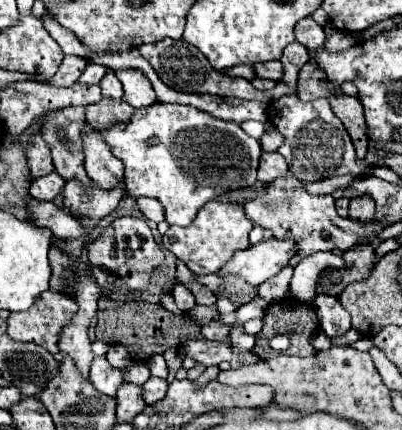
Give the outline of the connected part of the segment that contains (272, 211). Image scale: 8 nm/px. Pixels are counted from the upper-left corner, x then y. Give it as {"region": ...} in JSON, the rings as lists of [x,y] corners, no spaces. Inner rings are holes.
{"region":[[[289,173],[289,177],[273,181],[271,187],[261,197],[247,201],[245,213],[253,223],[257,223],[265,229],[271,229],[273,237],[295,239],[297,255],[313,255],[317,251],[333,251],[333,249],[347,251],[347,249],[355,247],[361,237],[369,237],[373,231],[375,233],[383,231],[383,227],[379,227],[379,225],[371,225],[371,223],[359,225],[353,219],[343,219],[337,215],[335,199],[331,195],[319,195],[319,197],[309,195],[301,187],[301,183],[295,177],[291,177],[291,173]]]}

